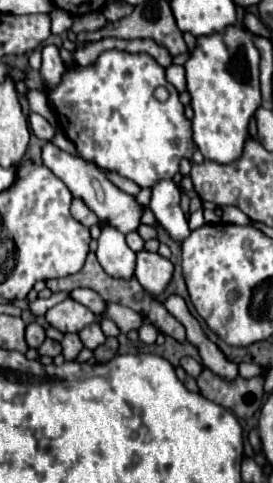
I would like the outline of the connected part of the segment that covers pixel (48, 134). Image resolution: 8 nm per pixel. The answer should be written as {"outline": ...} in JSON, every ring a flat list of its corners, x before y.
{"outline":[[32,114,32,116,28,118,28,122,30,122,30,130,32,130,38,138,42,138,42,140,54,140,54,136,62,132,60,126,50,124,50,122,48,122,44,116,40,116,40,114]]}

